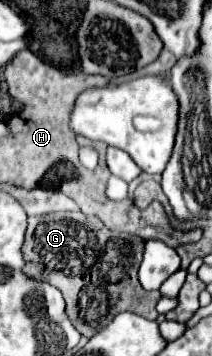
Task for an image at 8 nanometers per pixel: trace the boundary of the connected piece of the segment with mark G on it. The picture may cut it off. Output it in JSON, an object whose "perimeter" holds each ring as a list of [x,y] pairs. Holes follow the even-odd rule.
{"perimeter":[[[81,211],[35,215],[35,221],[27,227],[25,243],[23,243],[25,275],[31,279],[35,277],[37,281],[47,281],[63,293],[63,299],[67,303],[67,315],[71,317],[71,321],[79,329],[79,333],[85,337],[93,337],[99,329],[109,325],[113,321],[113,317],[121,311],[133,311],[145,319],[157,319],[155,305],[157,305],[161,293],[145,291],[143,287],[139,289],[137,271],[139,271],[141,255],[143,255],[143,239],[139,239],[135,235],[127,235],[127,233],[113,233],[101,223],[99,217],[83,215]],[[133,293],[135,293],[135,297],[145,295],[149,299],[149,303],[131,303],[133,297],[129,297],[129,295],[133,295]]]}

